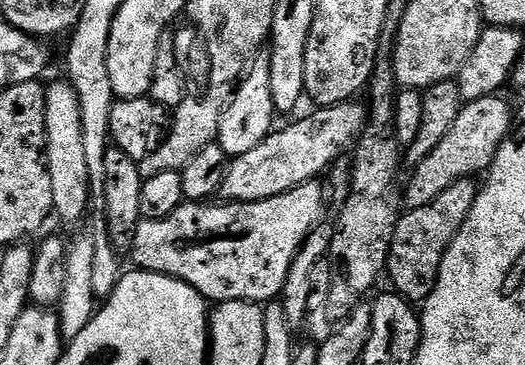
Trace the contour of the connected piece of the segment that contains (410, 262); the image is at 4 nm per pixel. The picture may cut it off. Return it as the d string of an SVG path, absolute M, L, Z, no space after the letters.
M470 177L455 181L431 205L423 205L423 209L406 210L395 229L395 237L391 241L387 279L393 282L392 290L414 305L424 304L437 284L439 269L443 265L443 257L451 245L451 241L459 233L463 221L471 213L471 205L475 205L475 197L479 190L476 178Z

